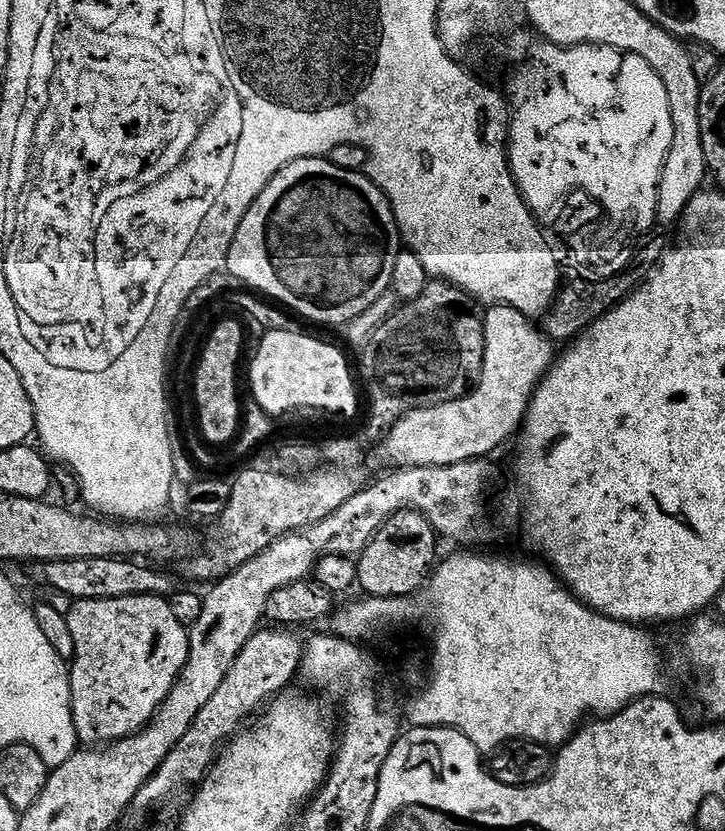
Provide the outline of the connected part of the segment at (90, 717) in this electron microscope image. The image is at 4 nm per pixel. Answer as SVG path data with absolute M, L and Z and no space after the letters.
M121 594L119 596L102 596L99 598L80 598L73 603L72 608L66 613L68 620L68 632L72 635L72 664L70 660L70 691L72 694L72 714L73 722L76 724L79 739L84 742L111 742L123 740L126 736L133 736L134 733L146 727L155 716L156 712L164 704L169 694L172 693L173 686L180 679L181 672L184 671L184 663L188 660L188 634L189 629L180 625L180 620L176 616L163 616L156 612L166 604L165 597L143 595L143 594Z

